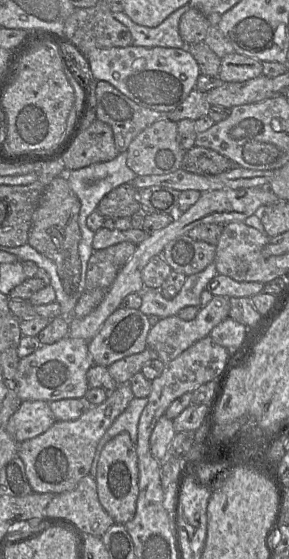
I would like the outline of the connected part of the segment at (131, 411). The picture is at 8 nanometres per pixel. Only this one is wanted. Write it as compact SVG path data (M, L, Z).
M134 397L133 400L130 401L125 411L116 418L99 440L95 451L96 456L100 456L103 447L122 432L127 432L133 444L136 445L139 418L146 405L147 398Z

